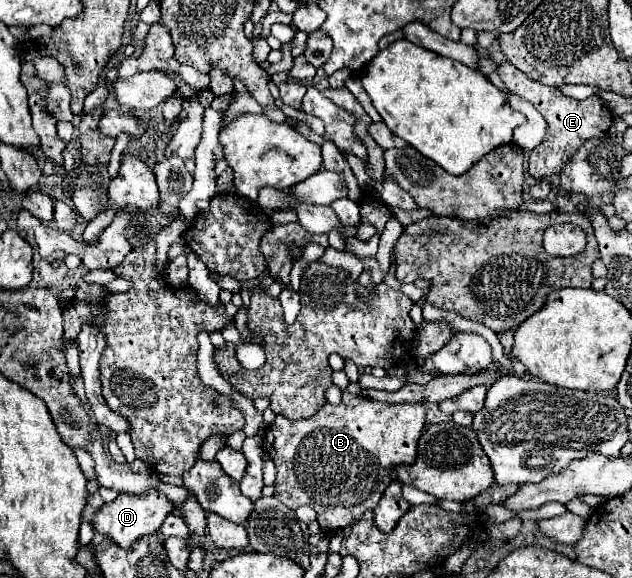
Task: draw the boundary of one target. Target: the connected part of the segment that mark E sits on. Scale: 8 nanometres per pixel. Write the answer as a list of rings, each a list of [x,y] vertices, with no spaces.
[[[503,62],[499,66],[499,76],[501,76],[501,80],[507,84],[507,88],[511,92],[515,92],[517,96],[529,100],[535,106],[535,110],[547,122],[547,130],[545,130],[543,142],[529,156],[529,174],[533,178],[545,178],[545,176],[551,176],[551,174],[559,174],[563,164],[567,162],[567,158],[587,138],[595,138],[599,134],[605,134],[609,130],[609,126],[613,124],[613,116],[611,116],[609,108],[599,98],[595,98],[595,96],[589,96],[585,100],[567,98],[557,88],[545,86],[541,82],[535,82],[535,80],[527,78],[523,72],[517,72],[509,62]]]

